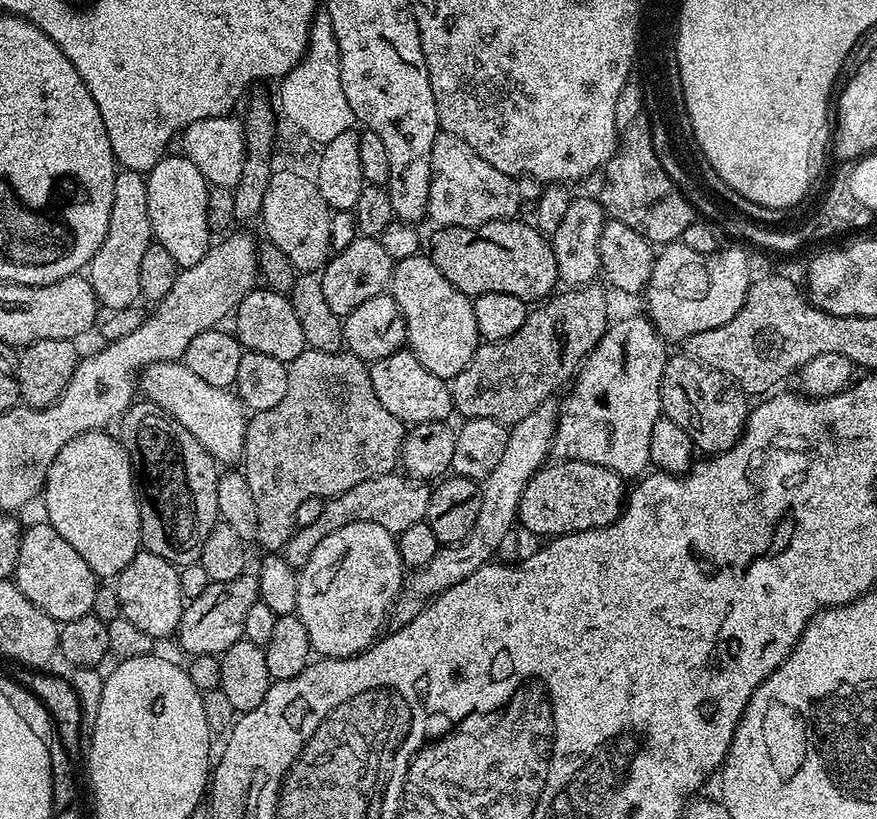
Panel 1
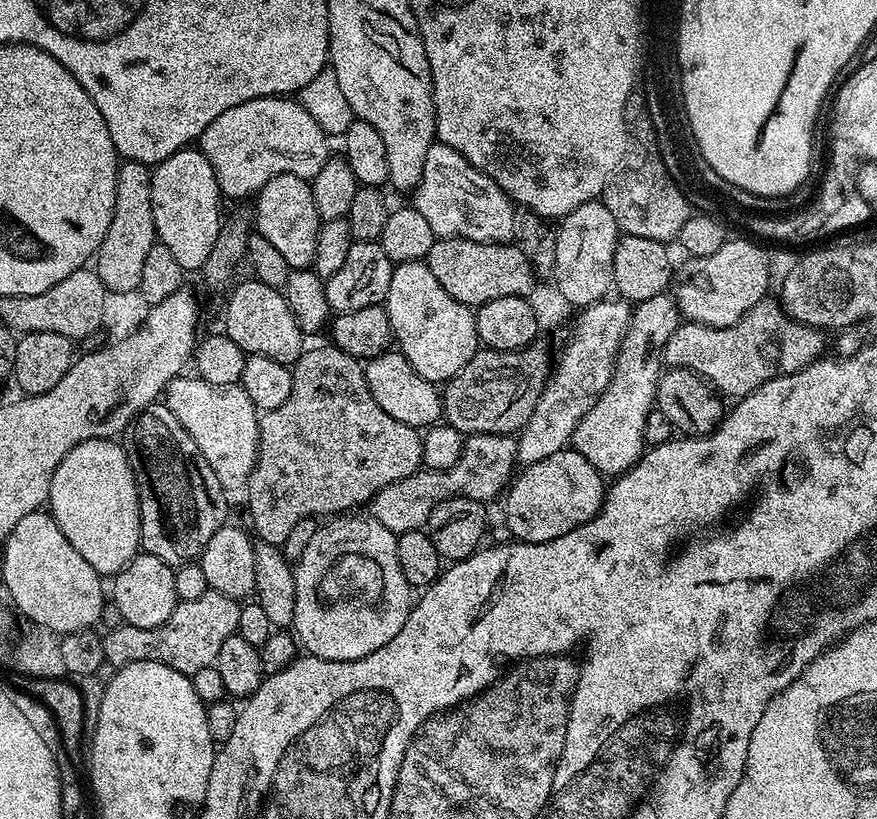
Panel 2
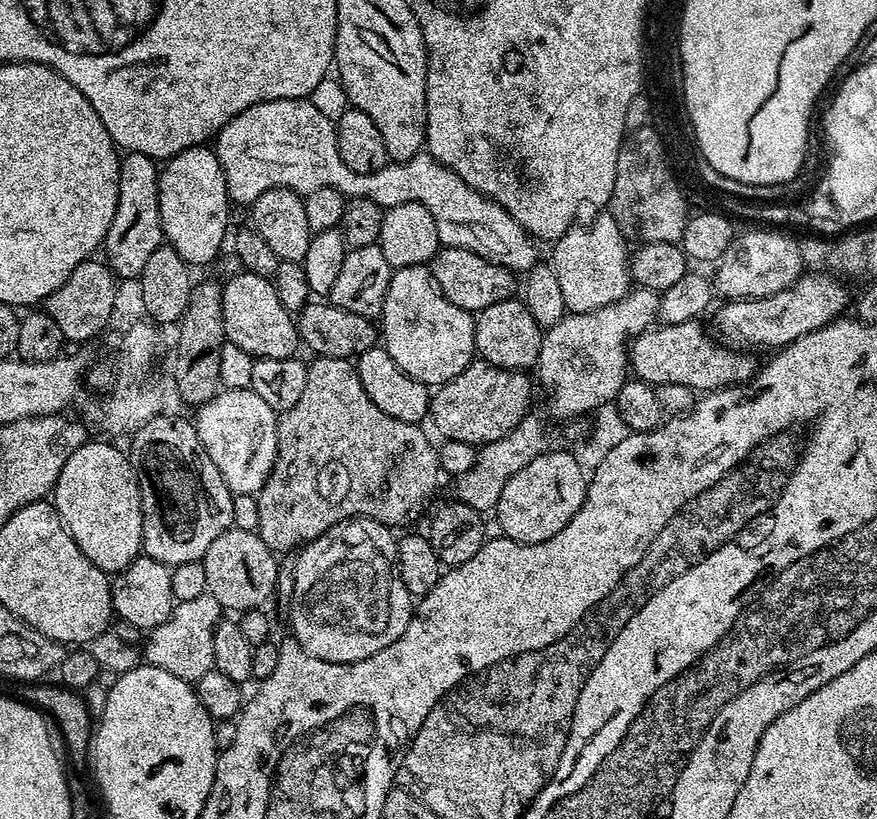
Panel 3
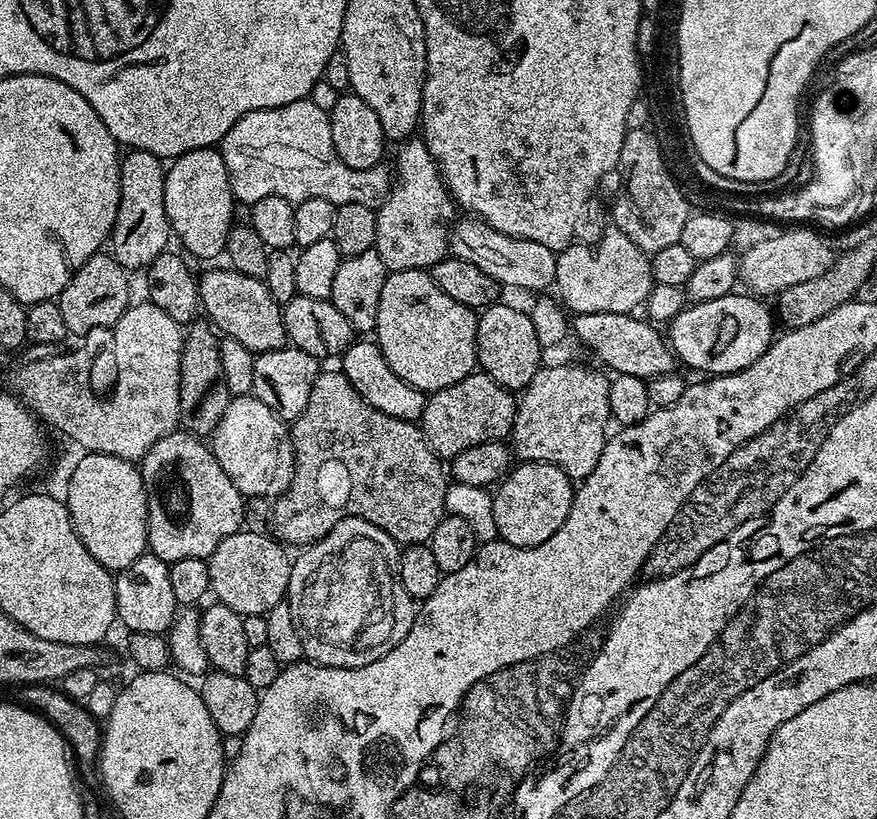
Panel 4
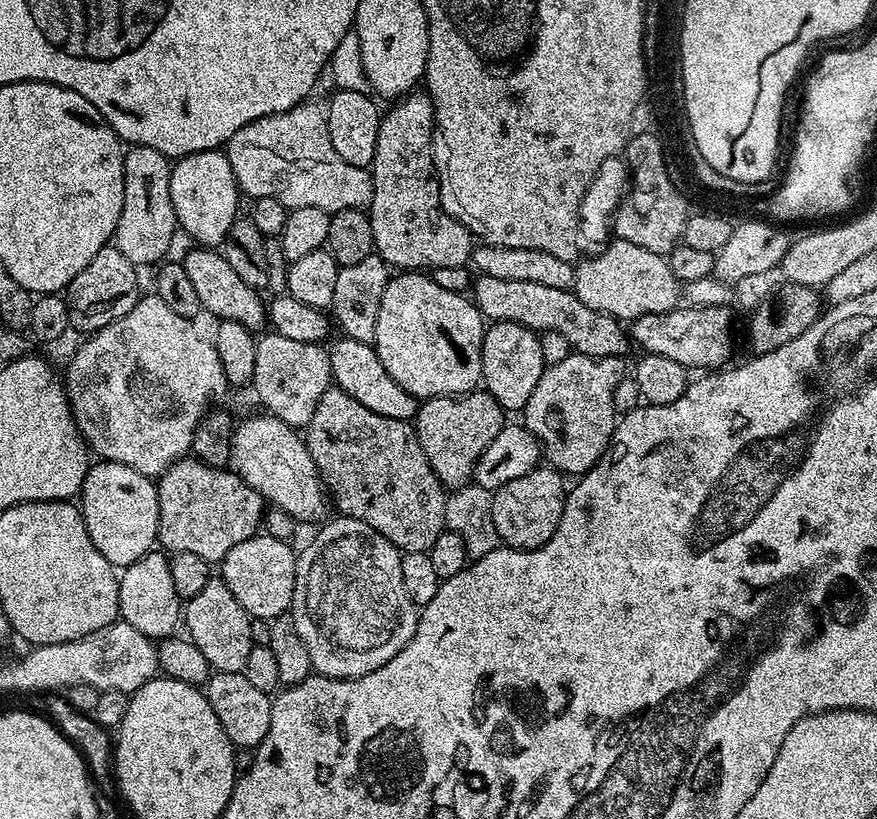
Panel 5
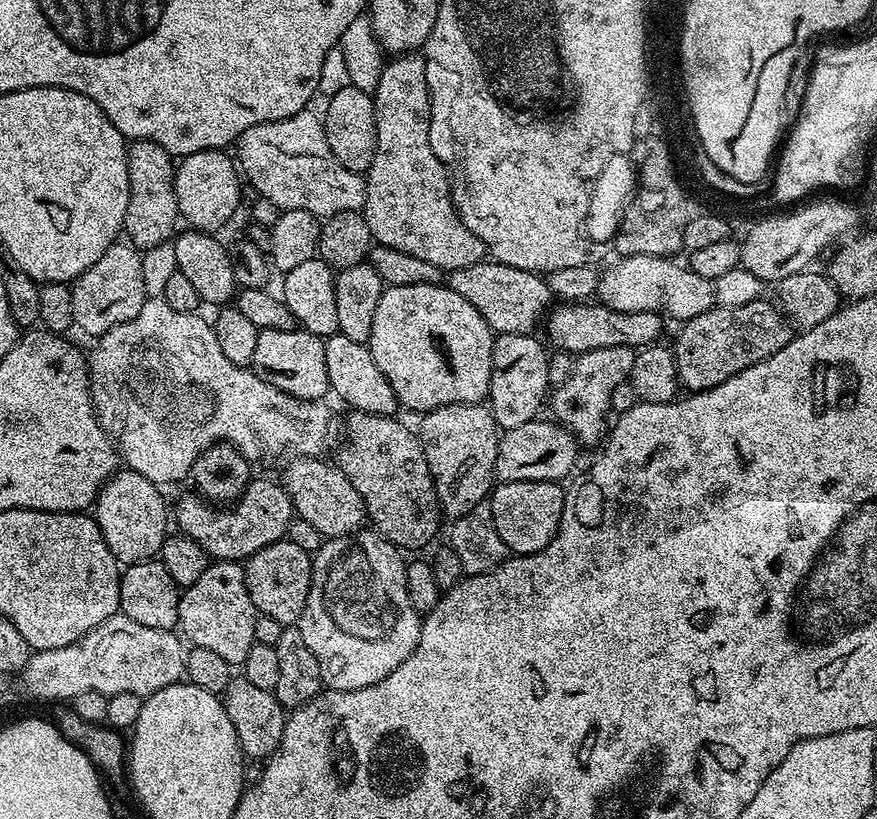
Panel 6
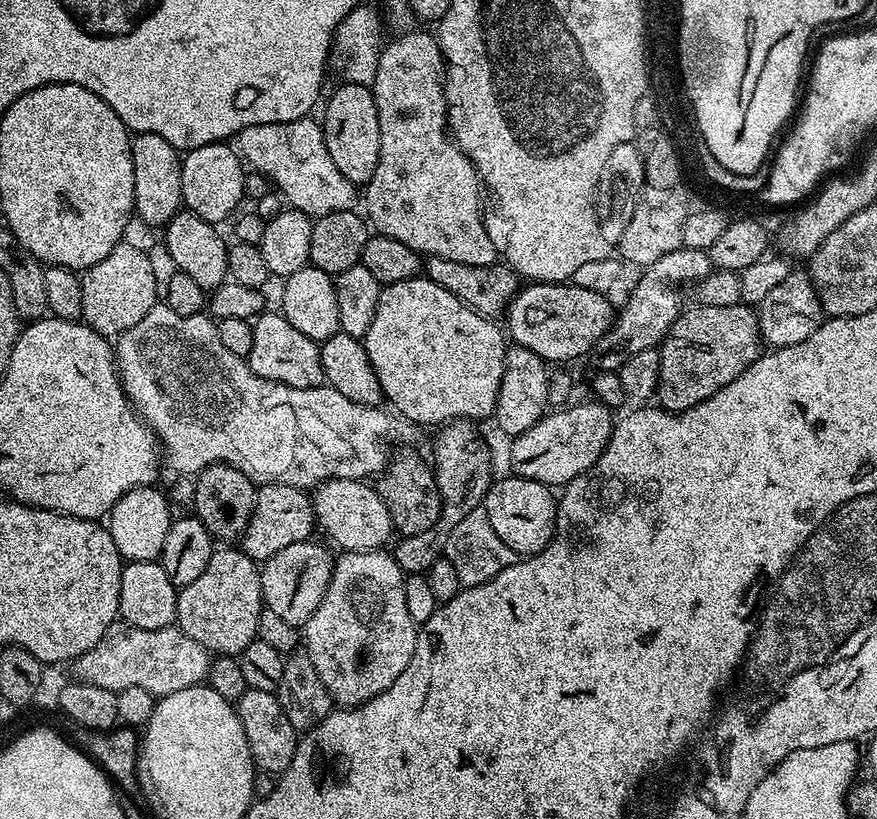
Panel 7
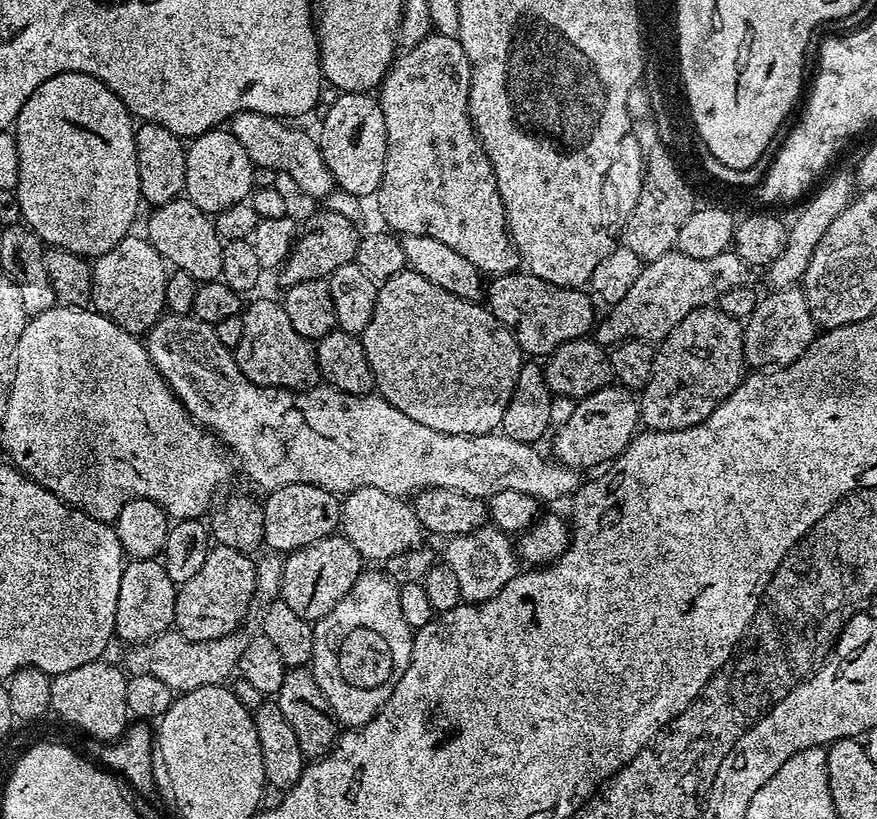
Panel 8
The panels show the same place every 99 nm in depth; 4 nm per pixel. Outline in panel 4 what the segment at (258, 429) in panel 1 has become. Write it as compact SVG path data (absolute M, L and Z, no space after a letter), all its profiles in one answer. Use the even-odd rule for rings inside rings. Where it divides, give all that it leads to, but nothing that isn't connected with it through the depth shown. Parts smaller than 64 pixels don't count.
M339 370L317 371L310 390L310 402L296 420L291 421L294 474L290 486L281 496L275 497L272 520L276 523L275 535L285 545L307 546L331 530L338 522L351 516L361 516L366 522L378 526L397 545L428 544L438 522L446 515L444 503L450 485L450 476L442 465L441 457L429 446L419 423L390 418L382 410L374 410Z

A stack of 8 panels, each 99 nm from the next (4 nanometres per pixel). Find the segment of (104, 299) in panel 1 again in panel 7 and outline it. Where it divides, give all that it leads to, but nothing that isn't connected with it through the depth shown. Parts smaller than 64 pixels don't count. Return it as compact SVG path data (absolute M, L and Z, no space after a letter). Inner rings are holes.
M142 132L132 136L134 162L134 212L144 224L156 230L169 224L182 208L182 156L166 138Z

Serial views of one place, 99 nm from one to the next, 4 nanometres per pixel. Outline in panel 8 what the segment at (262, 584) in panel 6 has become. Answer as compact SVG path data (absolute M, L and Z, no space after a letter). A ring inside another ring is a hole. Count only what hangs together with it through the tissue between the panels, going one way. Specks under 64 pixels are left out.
M343 534L327 536L284 556L279 599L284 600L298 618L306 618L309 622L321 620L350 594L350 586L354 586L361 571L362 558L352 543Z

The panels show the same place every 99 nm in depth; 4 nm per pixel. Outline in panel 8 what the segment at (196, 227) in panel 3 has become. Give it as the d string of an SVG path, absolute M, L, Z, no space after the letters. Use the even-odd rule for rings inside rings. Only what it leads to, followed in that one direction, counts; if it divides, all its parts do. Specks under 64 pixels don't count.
M223 127L195 137L186 148L186 182L183 195L198 210L215 214L234 206L238 202L248 200L254 187L252 185L252 171L254 165L250 154L246 154L246 146L234 138L231 130Z

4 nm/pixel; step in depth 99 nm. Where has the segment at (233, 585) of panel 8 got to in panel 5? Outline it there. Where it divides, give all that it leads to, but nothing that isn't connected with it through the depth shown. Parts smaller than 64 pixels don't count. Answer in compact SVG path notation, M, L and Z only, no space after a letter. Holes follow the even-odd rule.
M219 578L208 580L206 587L187 600L182 608L182 628L187 639L205 655L210 668L218 672L244 671L246 657L254 646L250 634L252 622L253 617L248 615L238 598L230 594L230 588Z

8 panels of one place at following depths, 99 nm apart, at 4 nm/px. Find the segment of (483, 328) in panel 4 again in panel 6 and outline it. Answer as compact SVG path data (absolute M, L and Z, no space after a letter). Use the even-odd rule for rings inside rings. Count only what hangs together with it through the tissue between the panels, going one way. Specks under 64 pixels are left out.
M499 334L492 342L492 369L490 370L490 386L486 403L492 409L492 417L497 428L507 430L514 426L522 426L526 422L537 419L541 415L540 407L545 407L546 397L550 392L548 383L549 349L536 341L532 334Z

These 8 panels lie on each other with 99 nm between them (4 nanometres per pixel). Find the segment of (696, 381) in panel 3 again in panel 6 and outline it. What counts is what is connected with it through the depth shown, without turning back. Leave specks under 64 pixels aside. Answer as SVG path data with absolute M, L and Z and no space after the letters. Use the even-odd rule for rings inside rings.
M488 258L479 260L474 266L447 273L446 287L454 290L454 294L462 294L462 298L466 298L466 302L470 302L470 306L474 306L482 318L486 318L496 334L535 333L535 328L539 324L541 327L546 309L554 300L543 275L498 264Z

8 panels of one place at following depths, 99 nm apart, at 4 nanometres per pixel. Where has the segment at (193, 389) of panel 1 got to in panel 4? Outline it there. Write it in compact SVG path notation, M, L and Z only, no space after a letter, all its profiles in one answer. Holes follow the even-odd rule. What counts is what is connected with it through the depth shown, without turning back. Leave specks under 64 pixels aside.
M256 395L233 396L210 437L210 447L218 466L238 486L246 498L281 496L294 474L294 450L289 425Z

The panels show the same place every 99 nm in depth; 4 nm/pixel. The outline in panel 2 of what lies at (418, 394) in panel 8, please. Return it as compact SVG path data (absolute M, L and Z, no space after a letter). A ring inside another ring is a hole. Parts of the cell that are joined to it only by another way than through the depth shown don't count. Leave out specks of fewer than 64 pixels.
M411 260L393 267L390 290L382 307L390 318L395 347L432 384L440 386L453 380L478 351L473 309L458 302L458 298L450 298L424 260Z

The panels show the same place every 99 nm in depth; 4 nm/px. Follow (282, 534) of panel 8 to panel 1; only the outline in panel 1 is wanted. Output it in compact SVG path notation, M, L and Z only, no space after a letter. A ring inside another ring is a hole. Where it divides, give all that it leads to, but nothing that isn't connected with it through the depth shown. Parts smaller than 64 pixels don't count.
M136 402L132 404L132 408L127 423L118 430L118 439L128 452L138 485L140 542L143 551L158 554L158 558L166 558L177 566L197 563L202 554L202 546L220 515L218 482L221 473L218 465L211 454L200 445L198 438L194 438L194 434L186 430L186 426L159 411L155 404Z

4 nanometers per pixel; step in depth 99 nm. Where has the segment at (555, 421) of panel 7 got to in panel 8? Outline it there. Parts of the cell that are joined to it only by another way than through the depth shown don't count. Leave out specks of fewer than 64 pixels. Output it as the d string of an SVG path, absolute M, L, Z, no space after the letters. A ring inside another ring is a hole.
M609 386L576 400L570 422L555 429L551 455L567 468L585 470L607 465L626 450L640 424L640 406L633 389Z

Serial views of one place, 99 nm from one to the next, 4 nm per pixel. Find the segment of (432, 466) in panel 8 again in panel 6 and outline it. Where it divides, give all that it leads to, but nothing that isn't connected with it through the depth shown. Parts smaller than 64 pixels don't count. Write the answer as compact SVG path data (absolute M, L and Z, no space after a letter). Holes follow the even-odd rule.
M162 298L145 300L142 310L138 310L138 314L134 318L130 318L130 322L122 322L118 326L114 326L107 334L99 337L95 344L96 349L93 350L92 356L90 352L87 362L96 417L104 425L104 430L108 433L112 443L116 445L119 459L123 463L125 460L128 463L125 465L131 471L142 474L142 478L146 478L151 484L165 486L164 484L176 484L179 480L187 481L198 454L202 454L202 450L206 450L212 444L221 442L232 444L250 462L257 462L256 460L276 460L283 452L289 452L287 455L292 458L298 456L320 458L325 455L324 451L327 450L328 443L332 440L332 431L336 428L336 420L332 417L331 410L327 408L327 403L318 400L299 400L270 386L270 382L263 380L251 367L234 366L234 362L230 362L230 358L226 358L226 354L222 354L222 349L218 346L215 327L209 321L207 324L196 312L173 310Z

